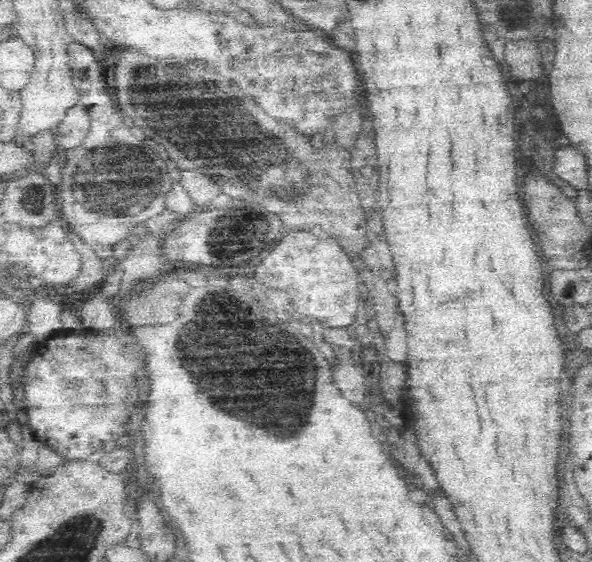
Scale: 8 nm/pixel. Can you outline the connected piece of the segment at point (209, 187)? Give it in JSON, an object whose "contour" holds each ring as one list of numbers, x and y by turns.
{"contour":[[180,170,180,183,191,197,191,204,195,209,202,207,203,204,210,204,213,199,222,193,219,190,220,186,213,182,210,176,195,170]]}

